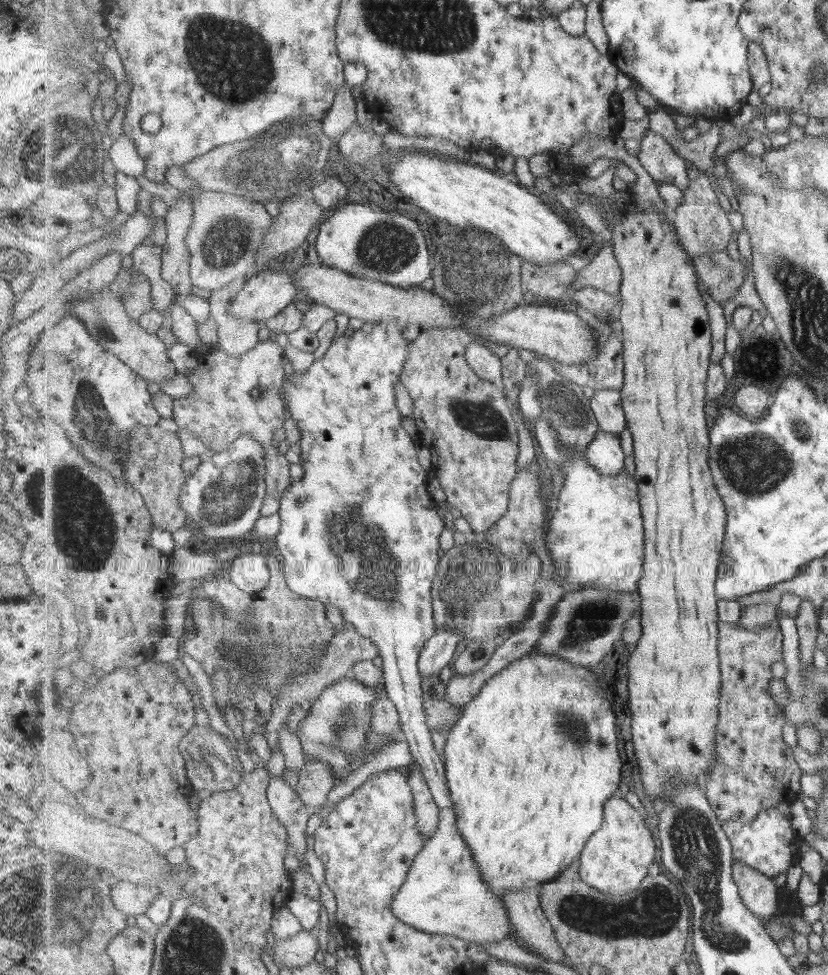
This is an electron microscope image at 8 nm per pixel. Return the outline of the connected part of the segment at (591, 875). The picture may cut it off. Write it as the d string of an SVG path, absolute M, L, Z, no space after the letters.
M611 797L606 804L605 822L589 839L580 856L579 872L587 884L607 894L631 894L643 880L649 878L649 866L657 858L657 844L653 832L647 828L643 812L635 810L623 797Z

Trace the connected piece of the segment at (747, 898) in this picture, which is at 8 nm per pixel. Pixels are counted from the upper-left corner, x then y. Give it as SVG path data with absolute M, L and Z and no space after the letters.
M735 859L734 879L739 885L743 902L760 918L776 917L781 889L775 886L775 880L763 872L747 866L743 860Z

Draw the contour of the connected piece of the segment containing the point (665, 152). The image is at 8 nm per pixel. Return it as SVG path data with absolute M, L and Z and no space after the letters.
M647 129L637 157L654 180L675 184L681 191L689 186L689 162L678 156L669 141L655 131Z

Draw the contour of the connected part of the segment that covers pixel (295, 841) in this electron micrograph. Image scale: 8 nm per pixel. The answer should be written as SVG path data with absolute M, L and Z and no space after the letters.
M281 775L271 776L268 799L275 816L286 829L289 836L288 844L292 851L304 854L307 850L305 832L307 832L311 810Z

